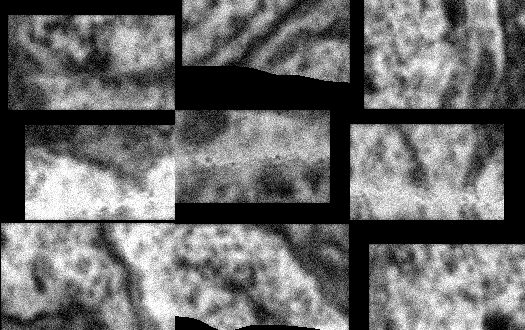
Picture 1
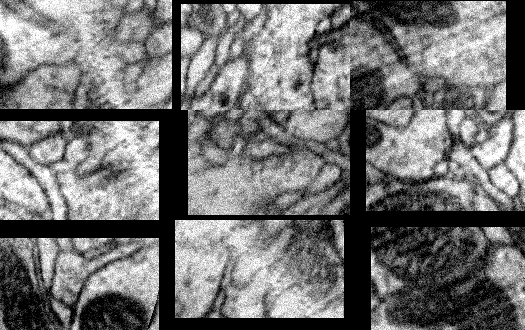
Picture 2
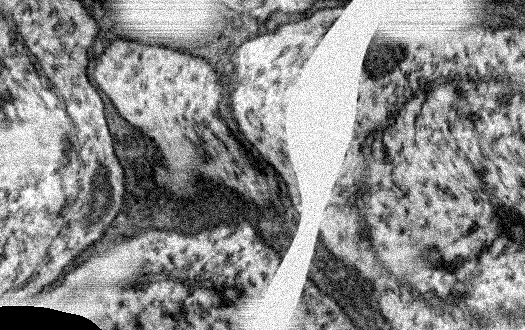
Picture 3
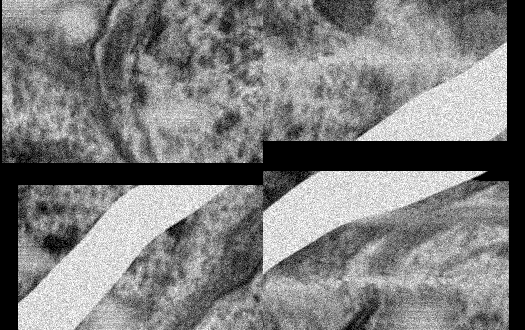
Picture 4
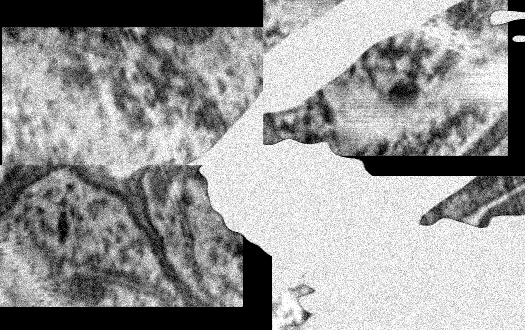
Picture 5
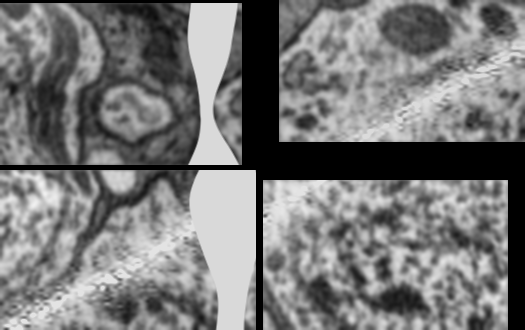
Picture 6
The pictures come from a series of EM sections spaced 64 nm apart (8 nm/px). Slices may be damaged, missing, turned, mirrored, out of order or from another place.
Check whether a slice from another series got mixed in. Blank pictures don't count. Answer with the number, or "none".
2

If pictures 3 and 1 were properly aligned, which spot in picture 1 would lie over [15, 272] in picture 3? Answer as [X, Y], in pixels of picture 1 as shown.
[228, 20]

